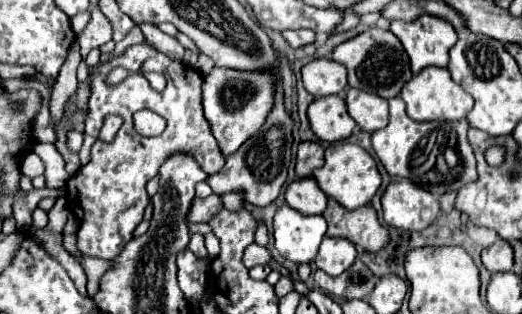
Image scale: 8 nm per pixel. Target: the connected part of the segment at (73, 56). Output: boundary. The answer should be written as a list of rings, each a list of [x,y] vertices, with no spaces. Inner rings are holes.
[[[74,42],[72,50],[68,52],[68,58],[66,58],[58,78],[56,78],[56,84],[52,88],[54,94],[52,94],[50,104],[52,104],[52,116],[56,116],[56,118],[60,118],[66,98],[70,98],[70,94],[76,92],[76,66],[78,66],[80,58],[82,58],[80,46],[78,46],[78,42]]]

